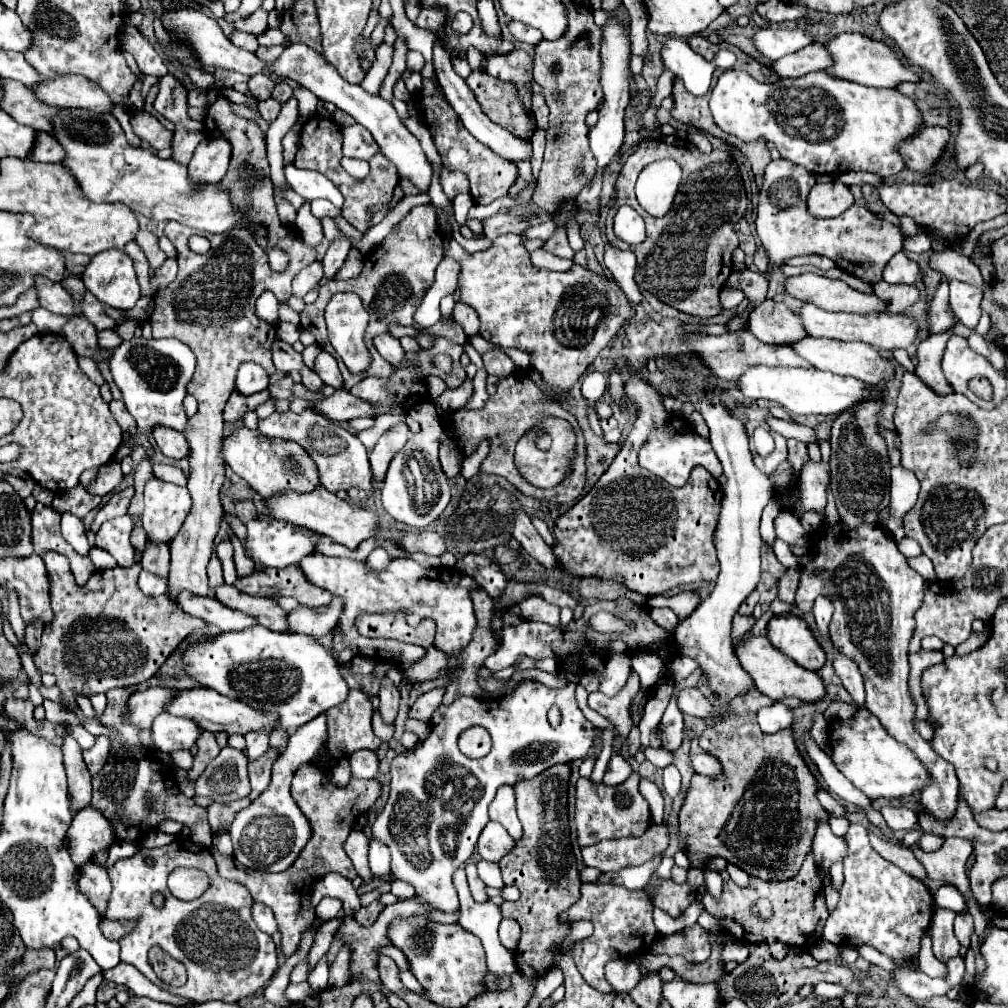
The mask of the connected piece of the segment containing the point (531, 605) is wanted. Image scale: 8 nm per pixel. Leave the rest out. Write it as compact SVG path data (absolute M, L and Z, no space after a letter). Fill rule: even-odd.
M533 595L519 604L525 620L544 622L553 626L560 623L560 608L546 602L542 596Z

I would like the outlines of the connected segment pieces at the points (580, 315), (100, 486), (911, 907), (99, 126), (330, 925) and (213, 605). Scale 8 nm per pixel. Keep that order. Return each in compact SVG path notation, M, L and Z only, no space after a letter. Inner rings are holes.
M502 235L494 241L494 245L486 251L468 253L462 249L452 237L444 239L444 255L456 259L460 263L460 301L470 305L480 317L480 335L504 349L516 347L520 351L530 353L530 363L548 385L554 387L556 393L570 389L578 377L588 369L588 365L596 359L596 355L616 337L620 335L628 321L634 317L634 305L628 301L624 291L612 279L582 267L572 265L572 269L558 273L550 269L538 269L530 263L528 251L520 243L518 235Z
M110 461L106 465L100 467L100 473L98 473L98 479L88 487L88 493L92 495L108 495L112 493L124 479L124 473L120 469L120 463L118 461Z
M852 823L848 833L844 835L844 839L848 843L848 857L844 859L844 885L840 889L838 907L828 917L824 927L838 927L838 933L850 935L850 939L854 939L854 943L868 943L874 949L878 949L880 953L888 953L888 957L892 957L894 961L900 961L902 967L898 967L896 971L890 973L890 981L898 987L900 993L904 993L910 999L930 999L934 995L944 995L946 987L961 985L965 974L965 962L964 958L960 956L947 962L947 975L944 978L930 979L926 973L916 969L916 963L918 963L916 957L920 953L921 937L924 931L930 927L932 915L934 915L934 897L932 897L930 889L920 879L910 877L900 867L896 867L894 863L890 863L882 855L878 855L870 845L866 827L862 827L860 823Z
M58 107L52 125L54 139L66 151L62 167L72 173L88 201L120 201L144 217L156 221L174 219L204 233L226 233L242 225L242 215L230 205L228 191L220 185L194 185L186 177L184 165L160 159L144 147L132 147L112 113Z
M334 917L334 919L326 921L326 923L318 929L316 939L314 939L314 945L312 945L310 955L308 955L308 965L310 965L310 969L314 969L316 963L328 953L330 943L332 943L332 935L334 935L334 931L338 929L338 923L342 923L342 917Z
M180 591L176 595L176 603L190 615L204 619L206 623L212 623L216 627L220 627L222 631L240 631L242 627L252 627L258 621L250 615L244 615L240 611L232 611L228 607L224 607L222 603L218 603L218 599L214 597L198 597L192 595L190 591Z

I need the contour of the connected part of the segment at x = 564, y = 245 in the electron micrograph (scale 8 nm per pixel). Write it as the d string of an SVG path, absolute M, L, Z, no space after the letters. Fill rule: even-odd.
M560 227L560 243L544 243L544 249L550 251L552 255L558 255L558 257L568 257L568 259L574 257L574 251L568 245L566 229L564 227Z

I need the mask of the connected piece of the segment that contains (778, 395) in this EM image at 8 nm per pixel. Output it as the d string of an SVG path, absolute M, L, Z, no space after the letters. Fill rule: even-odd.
M754 365L740 375L736 381L740 393L752 401L756 399L770 399L784 407L790 415L838 415L860 403L870 391L868 387L854 379L854 377L840 377L830 371L818 369L802 369L802 367L768 367L768 365Z

